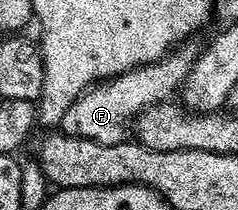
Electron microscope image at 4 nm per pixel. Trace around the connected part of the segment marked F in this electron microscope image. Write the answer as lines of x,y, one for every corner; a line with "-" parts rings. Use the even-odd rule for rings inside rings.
176,47
163,56
160,61
140,65
128,73
120,73
117,79
108,79
91,86
69,103
69,111
61,119
58,128
65,135
81,139
93,139
93,143
117,143
128,136
127,124
134,122
140,113
149,107
170,102
171,97
180,92
183,80
189,75
191,65
195,62
196,50

